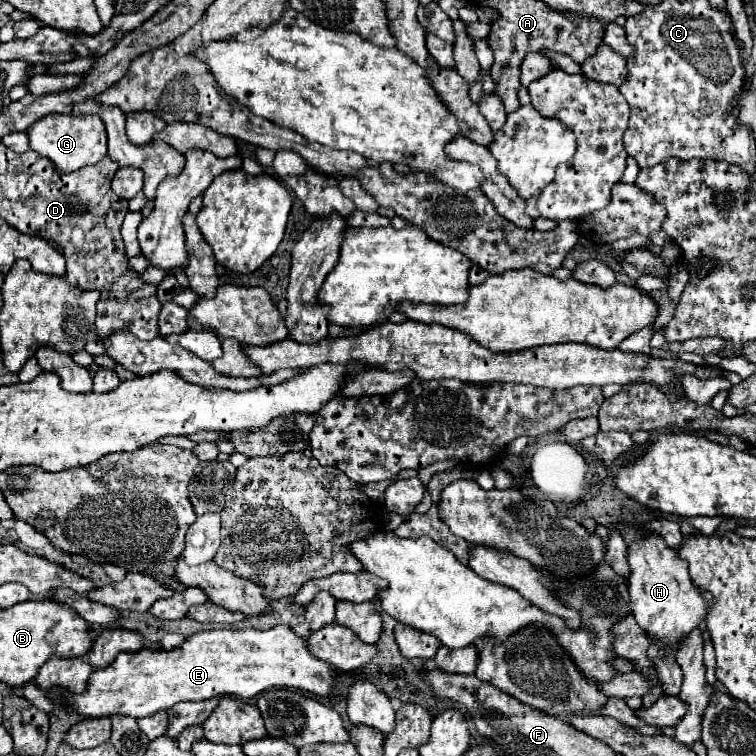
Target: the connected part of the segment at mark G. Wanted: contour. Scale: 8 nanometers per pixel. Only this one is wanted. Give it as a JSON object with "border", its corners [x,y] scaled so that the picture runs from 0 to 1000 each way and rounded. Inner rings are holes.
{"border":[[[61,152],[58,157],[48,160],[34,171],[40,184],[40,197],[50,200],[53,205],[63,208],[77,229],[103,226],[119,216],[130,216],[143,205],[140,197],[140,171],[130,152]]]}

